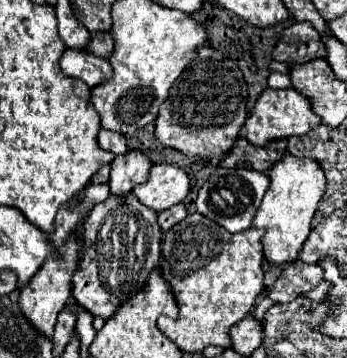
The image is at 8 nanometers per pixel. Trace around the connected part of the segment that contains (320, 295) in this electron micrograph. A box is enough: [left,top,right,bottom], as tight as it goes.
[305,280,331,302]

